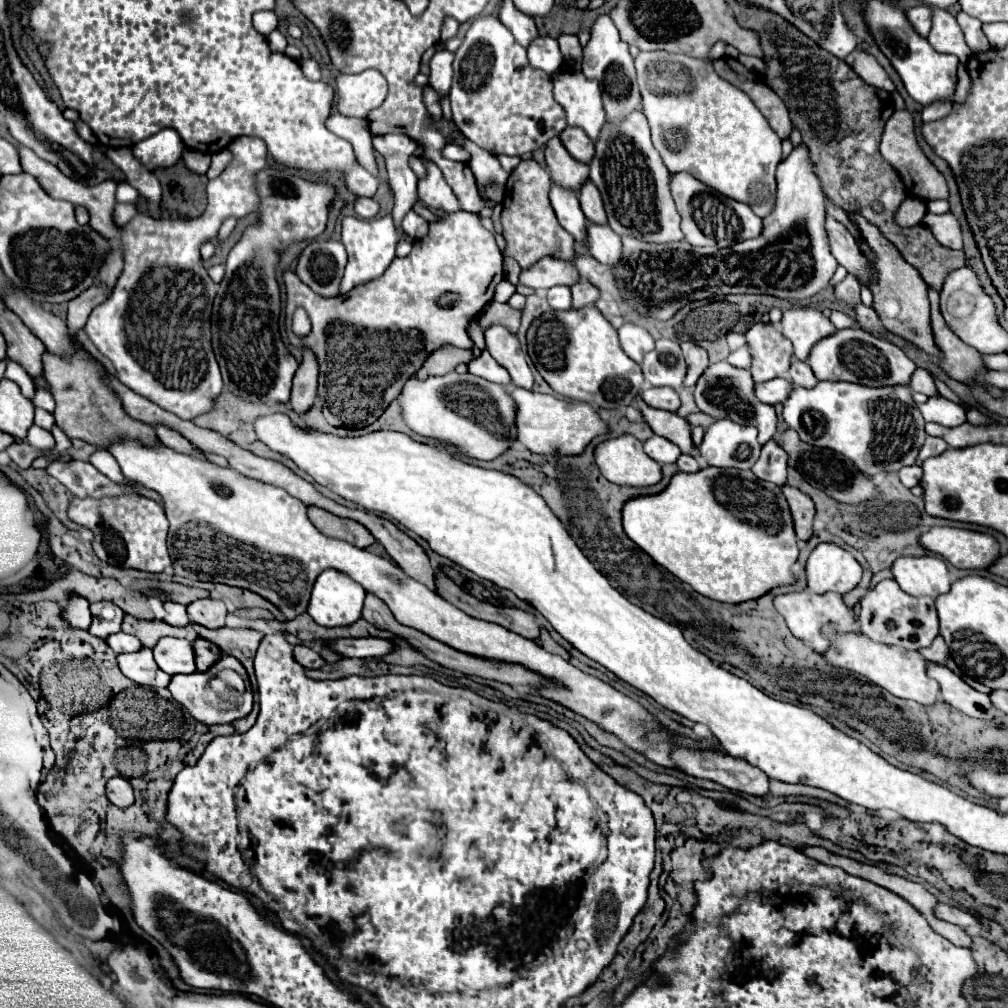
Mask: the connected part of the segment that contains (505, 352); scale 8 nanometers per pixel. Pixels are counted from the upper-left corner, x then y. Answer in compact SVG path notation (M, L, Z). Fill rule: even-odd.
M492 326L486 330L486 348L492 354L492 358L502 368L508 370L514 386L532 390L534 378L532 378L532 372L530 372L524 356L522 356L520 342L514 334L510 334L502 326Z

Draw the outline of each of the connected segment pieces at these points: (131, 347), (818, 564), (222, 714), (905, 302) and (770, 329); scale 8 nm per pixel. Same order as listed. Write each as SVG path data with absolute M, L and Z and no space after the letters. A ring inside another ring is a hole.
M236 138L232 142L232 162L226 170L208 182L206 191L208 205L200 218L192 220L152 220L148 214L138 212L122 230L122 250L124 250L124 272L116 282L112 296L96 306L84 326L96 348L112 360L118 380L140 396L152 400L160 408L176 414L182 420L194 420L214 408L216 398L222 392L222 376L218 362L210 344L210 310L216 296L216 284L210 280L206 268L202 266L200 244L214 240L220 224L228 216L244 218L258 210L260 198L256 192L256 174L266 168L268 150L260 138Z
M818 544L806 564L808 588L816 594L848 594L862 578L862 566L856 558L836 544Z
M224 656L224 660L220 660L210 672L194 672L194 674L176 674L172 676L172 682L168 686L168 690L172 692L172 698L176 702L180 702L198 722L202 724L230 724L236 718L246 716L252 710L252 690L248 684L248 676L246 670L240 662L236 662L232 656ZM222 668L230 668L234 672L238 672L244 682L246 682L246 692L242 698L242 704L234 710L220 710L214 708L212 704L206 702L204 698L204 690L208 686L208 682L222 670Z
M848 214L848 218L858 226L864 242L874 252L874 260L870 260L870 266L876 270L876 280L870 284L870 292L872 292L872 298L874 298L872 306L874 306L882 326L888 332L892 332L896 336L902 336L904 340L910 340L912 344L916 344L926 354L936 356L938 348L934 344L932 330L930 330L928 286L924 284L924 280L920 280L918 270L912 268L906 260L902 260L900 252L882 236L882 232L874 224L864 220L860 214Z
M754 324L746 332L746 344L752 356L750 372L754 382L778 378L790 368L792 344L772 324Z

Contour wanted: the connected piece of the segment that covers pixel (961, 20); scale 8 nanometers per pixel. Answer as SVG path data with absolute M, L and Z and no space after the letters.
M960 12L960 14L956 16L956 20L958 20L958 24L960 24L962 32L964 32L966 44L968 44L968 48L970 48L972 52L984 52L984 50L990 48L988 38L986 38L986 34L982 32L982 22L980 22L980 20L968 16L966 12Z

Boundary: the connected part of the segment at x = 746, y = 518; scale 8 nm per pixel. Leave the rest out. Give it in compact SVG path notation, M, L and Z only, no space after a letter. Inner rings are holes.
M712 466L696 474L678 472L662 494L628 500L622 516L624 532L640 548L644 548L644 552L652 556L656 564L664 566L676 578L684 580L710 600L740 604L762 598L772 588L790 586L796 582L792 564L798 560L798 544L788 502L776 484L762 482L750 470L746 472L746 478L744 472Z

